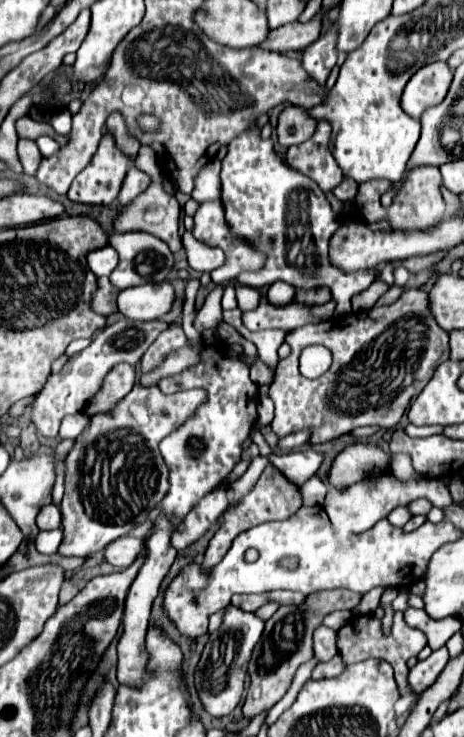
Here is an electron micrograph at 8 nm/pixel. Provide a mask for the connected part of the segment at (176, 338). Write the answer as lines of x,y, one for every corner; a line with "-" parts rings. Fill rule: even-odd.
168,327
164,333
160,333
160,337
144,353
144,357
140,361
142,373
146,373
148,369
154,369
154,365
158,365
158,361
162,361
162,357
166,357
166,353
180,349
186,343
188,343
188,339
184,339
184,333
180,333
180,327

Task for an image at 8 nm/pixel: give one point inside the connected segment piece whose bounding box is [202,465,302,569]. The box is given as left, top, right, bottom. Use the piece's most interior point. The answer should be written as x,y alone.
273,497

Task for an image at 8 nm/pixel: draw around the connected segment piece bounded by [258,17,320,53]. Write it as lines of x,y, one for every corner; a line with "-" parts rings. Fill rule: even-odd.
314,17
308,23
294,21
270,31
266,41
262,41
258,47
284,53
290,49
306,49
318,37
320,37
320,17

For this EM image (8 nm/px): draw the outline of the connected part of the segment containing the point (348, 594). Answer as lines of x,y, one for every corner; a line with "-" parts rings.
328,589
328,591
314,591
306,595
304,603
300,605
280,605
278,611
266,621
264,635
260,643
256,645
250,665
248,665
248,675
252,679
250,689
246,693
244,701
244,717
254,717
262,711
268,711
274,703
278,703
286,689
290,687
290,681
294,679
296,669
314,657
312,649
312,635
314,629
322,625
324,617
332,611
350,611
354,609
362,599
362,593
352,593
350,589

